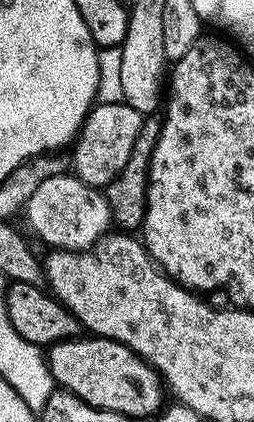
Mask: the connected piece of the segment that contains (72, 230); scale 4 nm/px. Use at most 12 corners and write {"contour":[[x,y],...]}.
{"contour":[[73,172],[44,180],[26,226],[56,250],[89,250],[112,226],[105,193]]}

